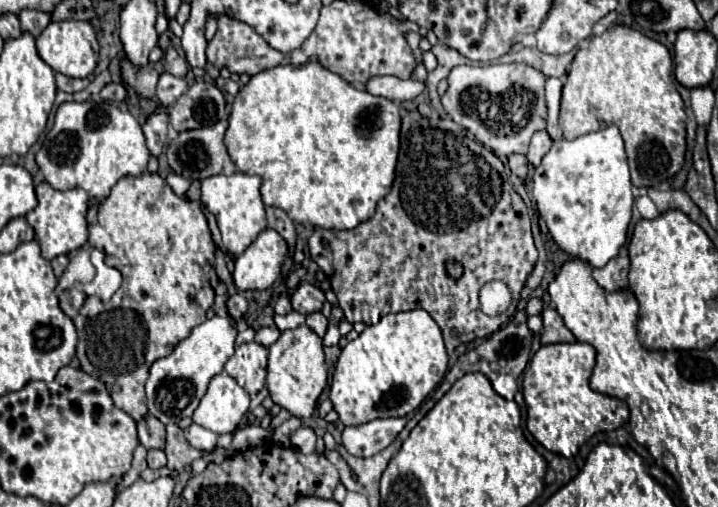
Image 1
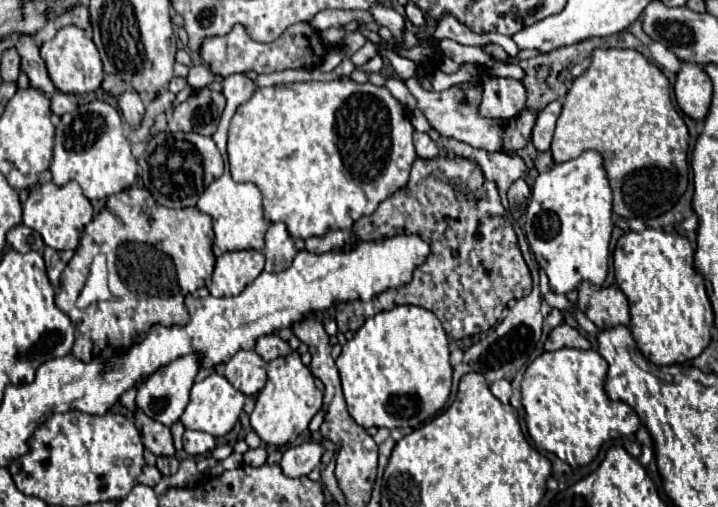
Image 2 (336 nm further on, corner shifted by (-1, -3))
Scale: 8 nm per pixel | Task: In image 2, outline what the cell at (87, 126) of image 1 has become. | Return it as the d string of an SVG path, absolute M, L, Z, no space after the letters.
M90 101L72 113L64 113L56 127L50 173L56 185L66 185L72 179L78 181L88 199L104 199L130 187L136 181L138 161L124 135L124 121L118 109L106 105L106 101Z

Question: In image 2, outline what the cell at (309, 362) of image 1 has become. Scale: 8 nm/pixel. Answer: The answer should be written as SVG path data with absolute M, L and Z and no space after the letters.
M292 351L290 355L276 357L268 363L268 383L258 393L256 407L250 415L250 423L266 445L284 447L292 443L302 431L308 429L312 417L320 409L322 409L322 391L316 389L314 375L302 363L300 353Z

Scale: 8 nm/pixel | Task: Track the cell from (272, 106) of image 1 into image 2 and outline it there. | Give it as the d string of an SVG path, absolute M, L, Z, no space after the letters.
M306 81L306 83L286 83L286 85L272 85L262 87L252 93L252 97L242 103L236 109L236 115L230 121L228 129L228 167L234 181L252 181L258 185L264 197L264 217L272 223L282 221L288 227L288 233L292 237L310 239L310 237L322 237L328 231L334 229L350 229L352 223L356 223L362 215L372 215L376 207L388 199L392 193L402 189L408 183L412 161L416 159L414 143L412 143L414 127L408 119L408 113L404 105L392 97L392 93L386 87L376 87L372 83L354 83L354 81Z

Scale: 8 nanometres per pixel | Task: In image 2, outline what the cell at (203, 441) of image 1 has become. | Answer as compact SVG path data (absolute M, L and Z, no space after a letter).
M186 431L184 433L184 451L192 457L206 455L216 447L216 439L202 431Z

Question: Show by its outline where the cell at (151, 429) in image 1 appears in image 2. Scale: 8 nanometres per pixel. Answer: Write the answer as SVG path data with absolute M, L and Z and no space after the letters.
M158 457L156 467L160 469L162 475L172 475L178 469L178 459L176 457Z

